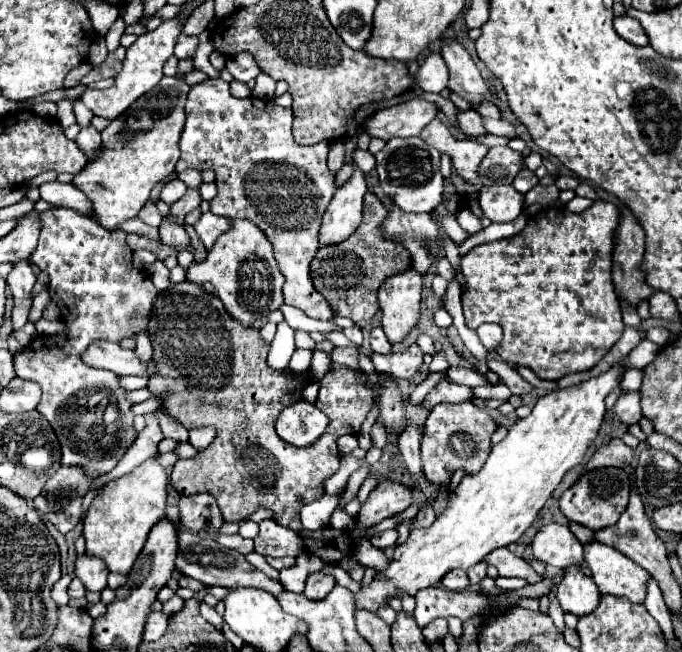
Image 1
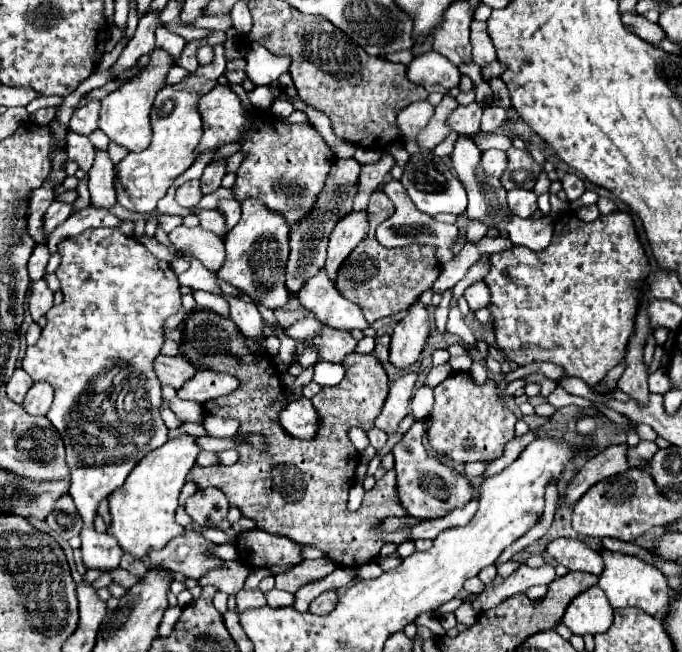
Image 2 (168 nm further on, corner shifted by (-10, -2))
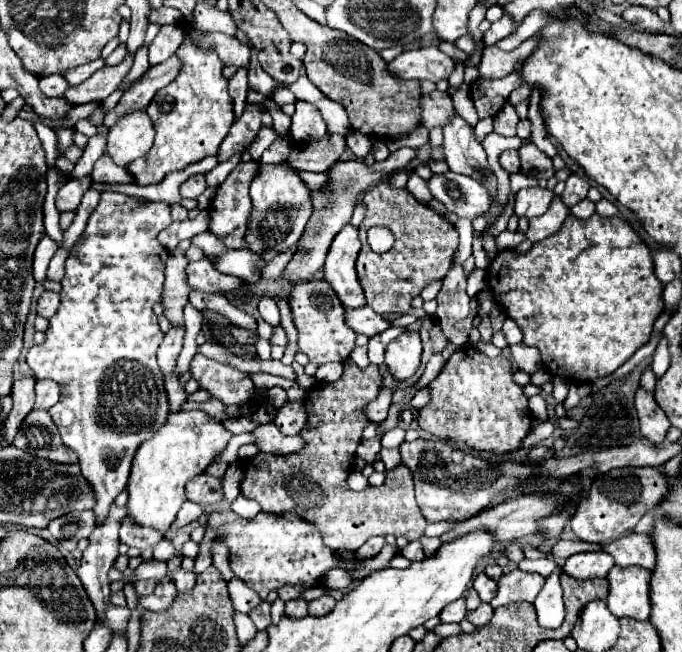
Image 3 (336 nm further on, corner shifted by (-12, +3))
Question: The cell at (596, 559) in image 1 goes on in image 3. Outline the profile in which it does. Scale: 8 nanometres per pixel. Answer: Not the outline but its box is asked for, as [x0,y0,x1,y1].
[606,565,650,619]

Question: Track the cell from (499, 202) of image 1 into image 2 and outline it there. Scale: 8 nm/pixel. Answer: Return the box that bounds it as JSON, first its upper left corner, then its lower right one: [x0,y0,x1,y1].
[508,190,536,218]

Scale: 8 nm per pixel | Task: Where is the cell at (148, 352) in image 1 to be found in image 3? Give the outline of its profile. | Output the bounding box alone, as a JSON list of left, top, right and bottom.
[246,163,312,265]

